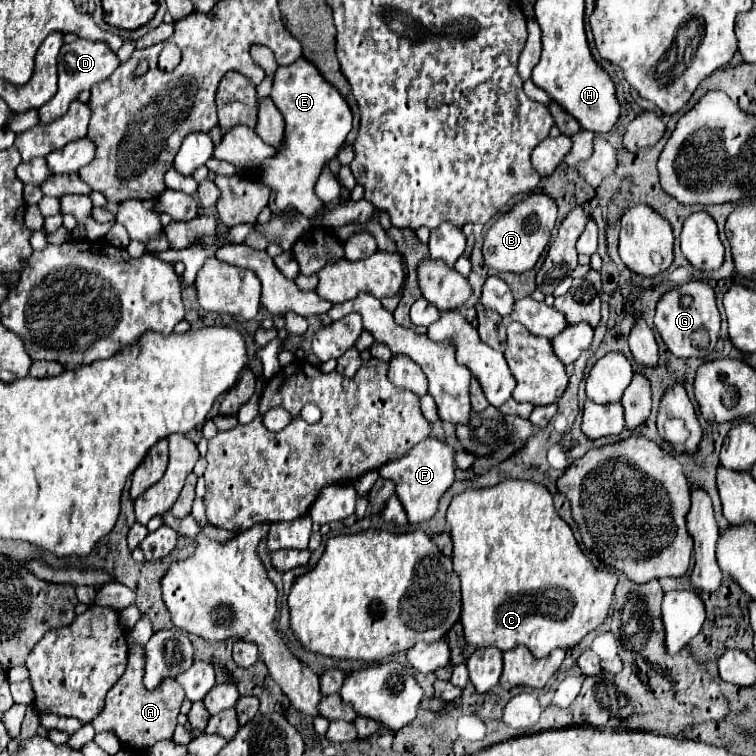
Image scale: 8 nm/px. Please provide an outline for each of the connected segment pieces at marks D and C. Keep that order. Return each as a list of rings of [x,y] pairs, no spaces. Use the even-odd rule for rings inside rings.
[[[77,38],[75,42],[71,44],[65,44],[59,52],[59,90],[57,94],[51,98],[51,102],[45,102],[41,108],[39,108],[39,118],[41,118],[41,124],[49,124],[51,120],[55,118],[61,118],[69,104],[73,100],[77,100],[77,96],[85,90],[91,90],[95,84],[103,82],[103,78],[111,76],[115,72],[115,68],[119,66],[119,58],[117,54],[111,52],[111,48],[103,42],[91,42],[91,40],[81,40]]]
[[[505,480],[499,482],[491,488],[479,488],[479,490],[467,490],[459,496],[455,496],[447,508],[447,526],[449,526],[449,534],[453,540],[453,566],[455,566],[455,574],[459,574],[461,580],[461,602],[463,602],[463,610],[461,610],[461,626],[463,626],[463,638],[465,642],[477,646],[477,648],[487,648],[487,646],[495,646],[501,652],[513,650],[515,646],[525,646],[529,648],[529,652],[535,658],[545,658],[551,650],[555,648],[573,648],[585,634],[597,630],[611,606],[613,600],[613,590],[617,586],[617,576],[605,570],[595,568],[595,564],[581,552],[577,540],[573,538],[573,532],[569,528],[569,524],[565,520],[559,518],[559,514],[553,508],[553,500],[549,490],[543,484],[533,484],[527,480]]]

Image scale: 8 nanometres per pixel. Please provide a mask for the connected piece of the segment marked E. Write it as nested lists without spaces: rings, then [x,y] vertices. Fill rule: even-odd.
[[[305,58],[277,68],[271,100],[285,118],[285,136],[281,146],[277,146],[275,156],[257,168],[257,180],[275,192],[275,206],[279,212],[297,210],[299,214],[313,218],[321,208],[321,202],[313,194],[313,186],[351,132],[351,110],[345,98]]]

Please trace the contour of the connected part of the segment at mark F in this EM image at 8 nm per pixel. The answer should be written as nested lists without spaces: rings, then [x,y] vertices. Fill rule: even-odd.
[[[425,438],[417,446],[413,446],[403,458],[389,462],[379,470],[379,476],[383,480],[395,482],[395,494],[399,502],[403,502],[403,508],[407,512],[407,518],[411,524],[423,524],[427,522],[435,510],[439,498],[445,494],[445,490],[455,480],[455,462],[453,462],[453,448],[449,448],[445,442],[437,438]]]

